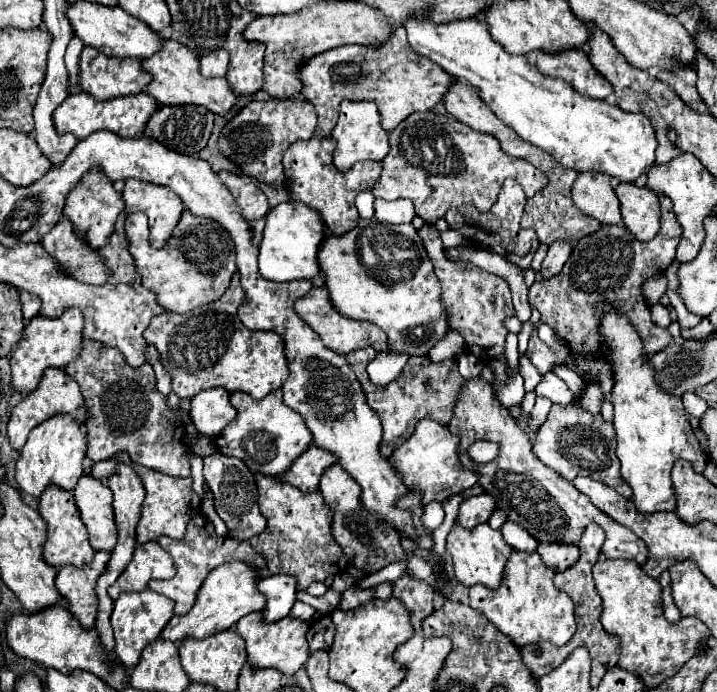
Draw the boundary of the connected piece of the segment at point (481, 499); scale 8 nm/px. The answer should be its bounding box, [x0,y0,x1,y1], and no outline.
[457,493,495,527]

